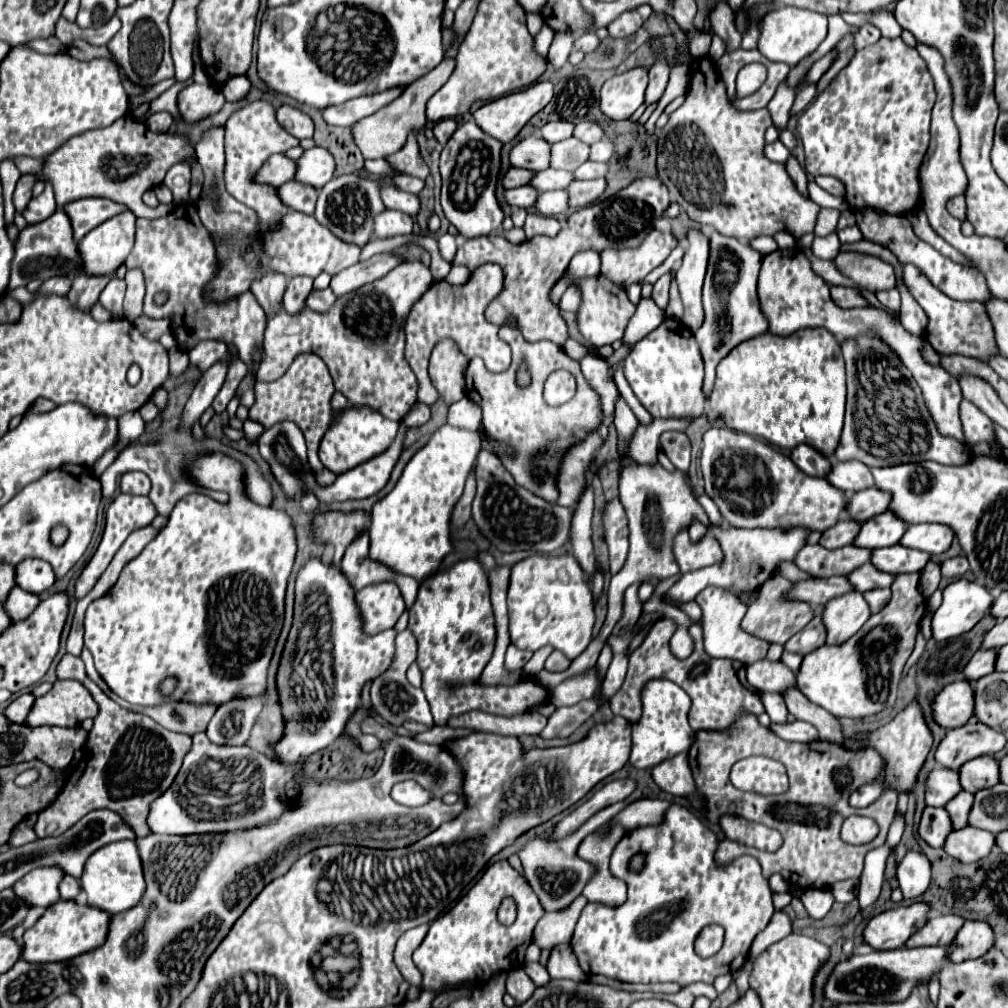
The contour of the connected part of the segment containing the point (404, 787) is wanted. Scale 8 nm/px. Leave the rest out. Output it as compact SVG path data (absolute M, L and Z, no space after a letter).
M400 781L392 787L392 799L398 803L417 807L429 802L432 793L428 793L428 789L422 789L416 781Z

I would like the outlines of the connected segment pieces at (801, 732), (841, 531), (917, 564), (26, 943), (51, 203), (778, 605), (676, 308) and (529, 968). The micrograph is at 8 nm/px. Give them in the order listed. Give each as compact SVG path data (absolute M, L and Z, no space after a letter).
M802 721L784 723L784 725L770 723L768 729L774 731L774 733L776 733L780 739L784 739L784 741L802 741L802 743L810 743L810 741L816 741L816 739L818 739L816 727L812 727L812 725L808 725L808 723L802 723Z
M846 519L846 521L838 521L834 527L826 529L818 541L818 545L826 547L826 549L840 549L846 547L848 543L854 541L856 531L860 531L860 523Z
M884 547L884 549L872 549L872 565L878 571L898 575L898 573L914 573L922 571L924 565L930 561L930 555L916 549L906 547Z
M56 901L46 913L24 933L22 937L22 957L30 963L42 961L64 961L80 953L92 951L106 941L110 915L102 909L82 905L78 901Z
M46 183L46 189L40 197L34 197L26 209L24 209L24 217L28 223L40 223L42 219L50 217L56 211L56 199L52 193L52 187Z
M774 571L774 575L768 581L764 581L760 589L760 599L748 607L740 627L744 627L750 633L756 633L758 639L764 639L764 641L788 641L794 633L798 633L812 619L812 609L810 605L804 605L804 603L792 603L792 601L784 603L782 595L790 585L792 581L788 581L778 571Z
M675 270L672 271L672 275L673 280L670 285L669 302L665 309L665 315L668 318L680 319L680 321L682 321L682 317L684 317L684 307L680 299L680 294L676 280L674 280L676 276Z
M524 963L524 971L528 973L528 977L540 987L540 985L546 985L550 981L550 975L546 971L546 967L542 967L540 963Z

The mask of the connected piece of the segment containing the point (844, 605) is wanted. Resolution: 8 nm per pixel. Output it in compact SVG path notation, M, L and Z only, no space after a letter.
M850 591L848 595L830 599L830 603L826 603L822 611L822 621L828 631L826 643L844 643L868 621L868 617L870 607L864 601L862 593Z

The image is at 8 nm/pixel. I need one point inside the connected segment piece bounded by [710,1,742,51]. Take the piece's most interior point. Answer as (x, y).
(722, 17)

